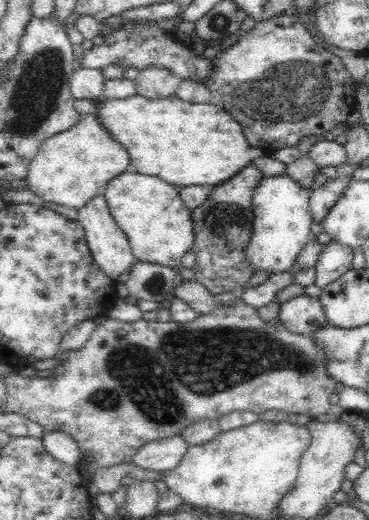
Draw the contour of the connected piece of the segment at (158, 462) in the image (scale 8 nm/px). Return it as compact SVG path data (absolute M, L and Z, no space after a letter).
M180 434L168 439L150 441L132 456L131 462L144 469L165 472L180 463L188 446Z

